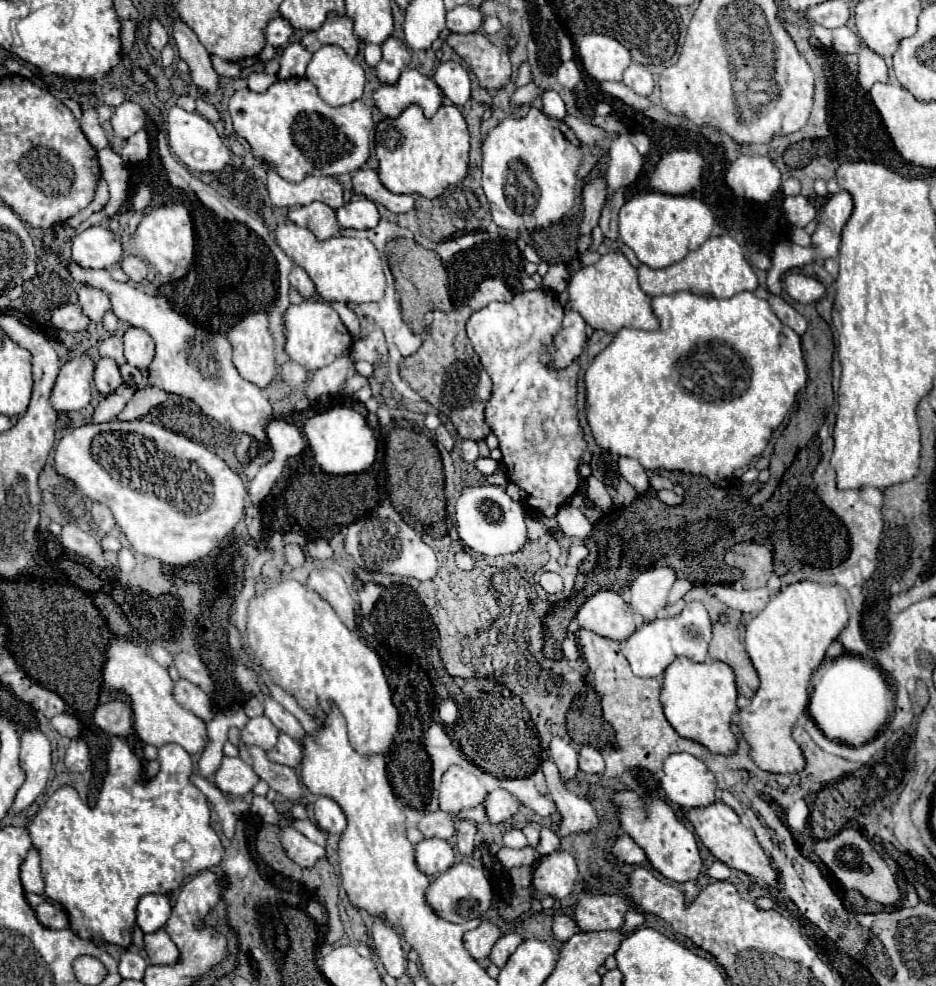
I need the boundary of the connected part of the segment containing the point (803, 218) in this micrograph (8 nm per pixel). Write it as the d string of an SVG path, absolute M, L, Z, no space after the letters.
M794 196L784 200L784 214L792 226L804 228L816 218L816 208L804 196Z

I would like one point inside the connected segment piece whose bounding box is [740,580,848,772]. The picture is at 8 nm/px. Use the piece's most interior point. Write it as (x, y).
(786, 642)

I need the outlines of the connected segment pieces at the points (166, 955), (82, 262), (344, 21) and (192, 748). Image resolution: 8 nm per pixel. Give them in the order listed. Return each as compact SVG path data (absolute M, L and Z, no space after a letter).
M164 928L144 934L144 950L152 964L174 964L178 960L178 948Z
M90 226L78 234L70 246L70 262L80 268L112 268L122 260L122 244L102 226Z
M330 14L326 18L326 22L322 24L320 30L316 32L308 32L302 42L300 42L310 54L316 52L320 46L324 44L334 44L340 46L350 58L354 58L358 54L358 38L354 36L352 30L352 20L346 16L338 16L338 14Z
M132 636L112 638L106 650L106 662L102 668L104 684L112 690L122 690L130 698L130 708L134 714L134 728L138 720L138 736L152 746L162 746L168 742L180 744L186 752L196 754L204 750L204 744L208 740L206 724L194 716L192 712L184 710L172 696L172 678L168 676L168 670L160 666L146 650L146 646Z

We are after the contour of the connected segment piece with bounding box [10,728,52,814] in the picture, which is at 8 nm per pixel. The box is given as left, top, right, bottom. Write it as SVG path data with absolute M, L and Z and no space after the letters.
M24 728L20 742L22 742L20 766L26 772L26 780L20 786L16 800L10 808L14 814L26 810L36 800L36 796L46 788L52 770L52 746L50 740L40 730Z

